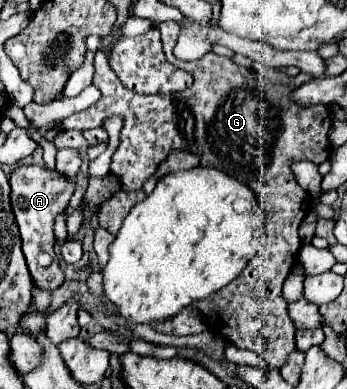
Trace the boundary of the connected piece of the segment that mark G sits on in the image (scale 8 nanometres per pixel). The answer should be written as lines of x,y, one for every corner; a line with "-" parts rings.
127,16
125,24
119,26
121,36
119,38
127,38
127,36
137,36
137,34
145,34
147,30
157,28
161,32
161,36
165,38
165,56
167,60
171,60
173,66
181,66
181,70
187,70
193,74
193,86
179,92
179,94
153,94
153,96
145,96
145,94
135,94
131,90
127,90
113,74
113,70
109,68
107,62
107,52
103,48
99,48
95,52
95,86
103,92
101,98
89,106
83,112
77,112
69,118
63,120
63,128
71,130
71,128
93,128
93,126
103,126
103,122
111,116
121,116
123,118
123,128
119,134
119,146
111,158
111,174
119,178
121,190
123,192
135,191
135,187
141,187
153,175
155,168
167,158
169,152
173,150
189,150
201,156
201,164
205,166
215,166
221,168
223,172
241,178
241,182
247,182
249,186
255,188
255,192
259,194
263,208
267,210
267,224
265,224
265,236
263,236
263,250
259,250
255,254
255,258
251,258
251,262
247,262
247,268
243,270
243,274
239,274
231,284
227,284
223,290
219,290
219,294
211,294
211,298
193,302
193,306
205,314
207,320
213,320
213,316
217,318
217,332
221,336
227,336
229,342
233,342
237,348
249,348
255,350
271,368
281,368
287,358
297,350
295,346
295,326
287,314
287,302
281,296
281,288
285,278
291,272
291,266
295,264
295,256
301,250
301,238
299,238
299,224
303,222
303,218
307,216
307,194
305,190
297,184
295,176
293,176
293,162
295,160
329,160
329,152
331,152
331,142
327,138
327,130
331,126
331,112
329,106
325,104
317,104
317,106
299,106
295,102
289,100
289,92
295,86
301,86
303,82
309,82
311,76
309,74
297,74
293,78
291,84
281,86
281,84
271,84
267,82
263,76
259,76
255,70
243,70
243,72
235,72
235,64
225,58
219,56
215,52
205,54
201,60
195,62
181,62
173,56
173,46
177,42
177,32
175,32
175,22
167,20
167,22
153,22
149,18
139,18
139,16

